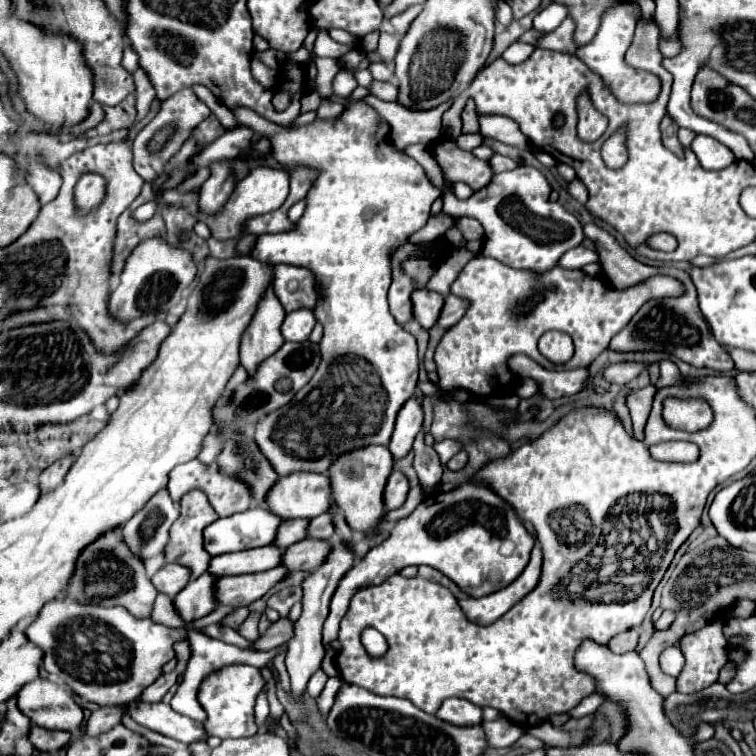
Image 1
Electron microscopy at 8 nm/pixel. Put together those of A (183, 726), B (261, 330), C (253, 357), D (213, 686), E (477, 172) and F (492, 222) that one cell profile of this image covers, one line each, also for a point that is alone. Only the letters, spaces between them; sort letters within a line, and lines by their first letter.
A
B C
D
E
F

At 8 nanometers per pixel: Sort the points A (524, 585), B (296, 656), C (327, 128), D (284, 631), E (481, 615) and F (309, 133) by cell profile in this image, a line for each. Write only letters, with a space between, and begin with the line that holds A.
A E
B
C F
D

